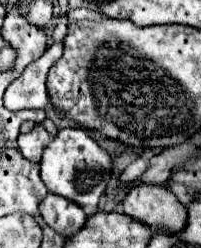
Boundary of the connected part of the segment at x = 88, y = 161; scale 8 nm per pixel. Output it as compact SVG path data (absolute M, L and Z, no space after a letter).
M71 127L61 129L57 137L45 147L41 157L41 179L47 185L49 193L65 197L79 207L97 209L99 197L105 193L107 183L111 179L111 157L105 149L97 145L93 137L85 129Z

